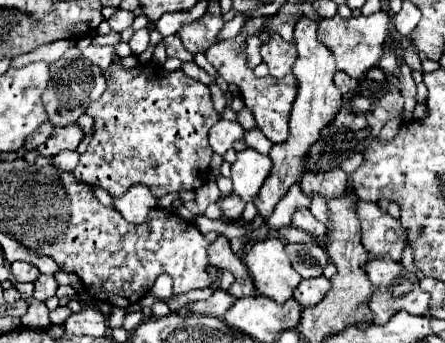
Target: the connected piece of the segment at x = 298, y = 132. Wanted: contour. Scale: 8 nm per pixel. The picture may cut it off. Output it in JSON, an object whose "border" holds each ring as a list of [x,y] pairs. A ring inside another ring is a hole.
{"border":[[[300,19],[296,23],[294,29],[294,39],[296,39],[296,51],[298,51],[298,59],[292,67],[300,87],[298,87],[298,95],[292,107],[292,117],[290,117],[290,137],[284,143],[272,145],[270,149],[270,159],[274,163],[268,179],[264,181],[264,185],[260,187],[254,205],[258,209],[258,215],[268,219],[276,207],[276,203],[288,193],[288,189],[298,183],[304,175],[304,155],[308,155],[308,147],[312,143],[316,143],[316,139],[320,139],[320,131],[324,127],[328,127],[328,123],[332,121],[332,117],[336,117],[336,111],[340,111],[340,99],[342,93],[338,91],[338,87],[334,85],[332,77],[336,73],[334,67],[334,55],[316,39],[316,23],[310,19]]]}

